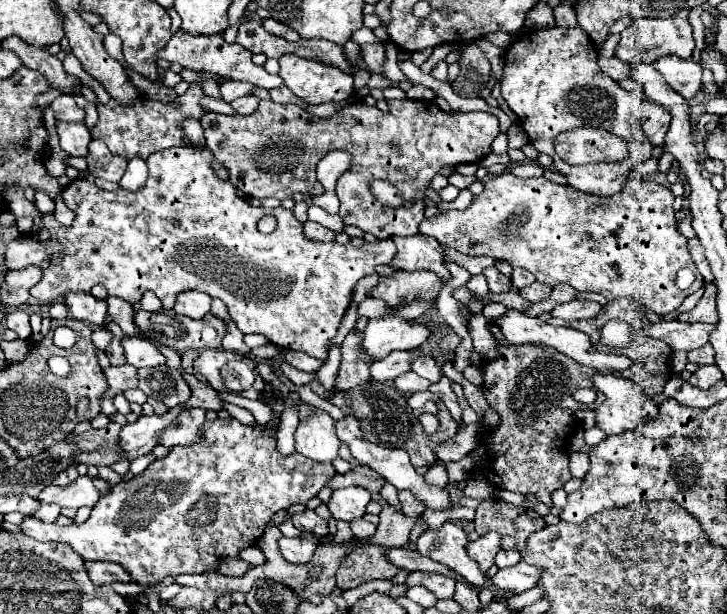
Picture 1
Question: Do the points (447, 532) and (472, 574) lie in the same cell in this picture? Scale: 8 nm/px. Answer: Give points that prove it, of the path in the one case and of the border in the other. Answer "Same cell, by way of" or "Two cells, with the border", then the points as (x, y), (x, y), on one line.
Same cell, by way of (454, 554)

